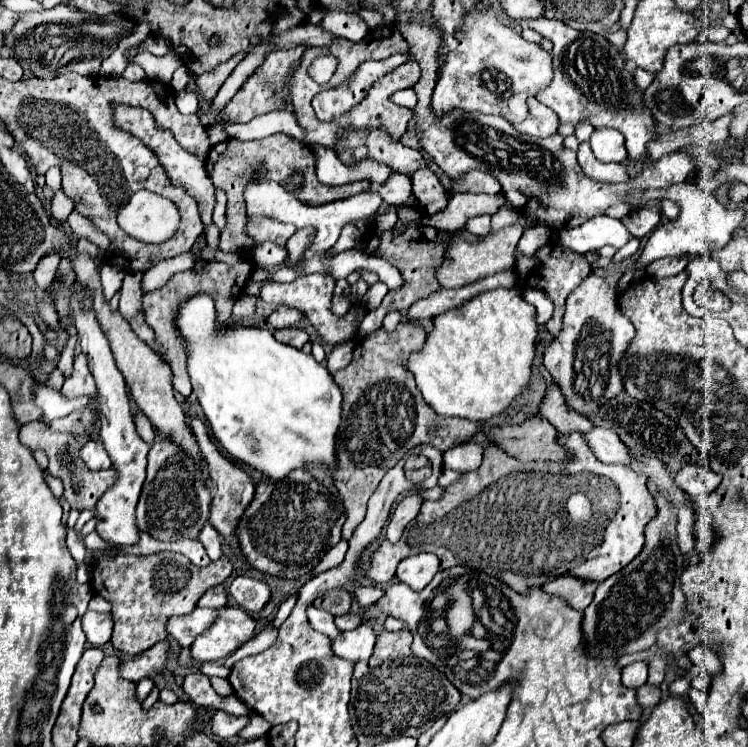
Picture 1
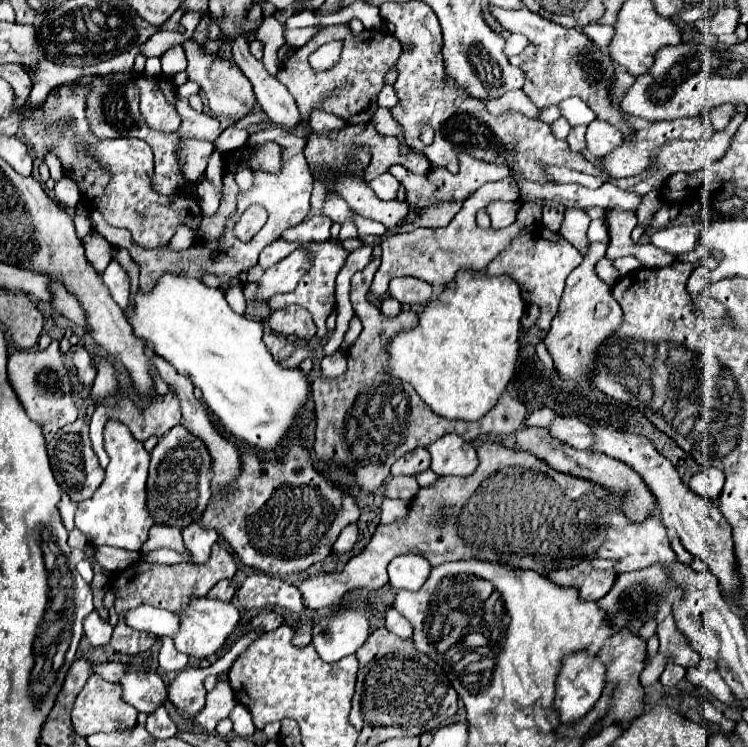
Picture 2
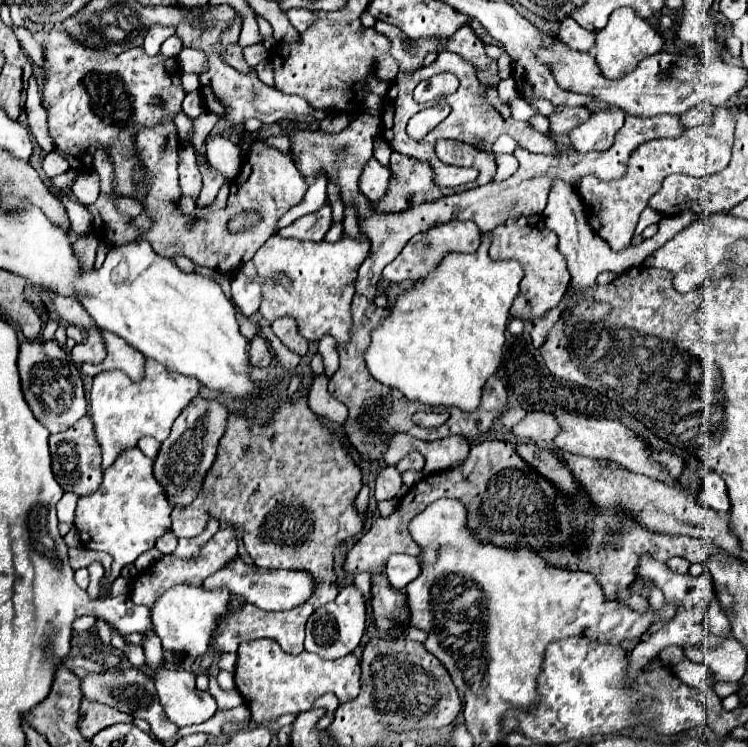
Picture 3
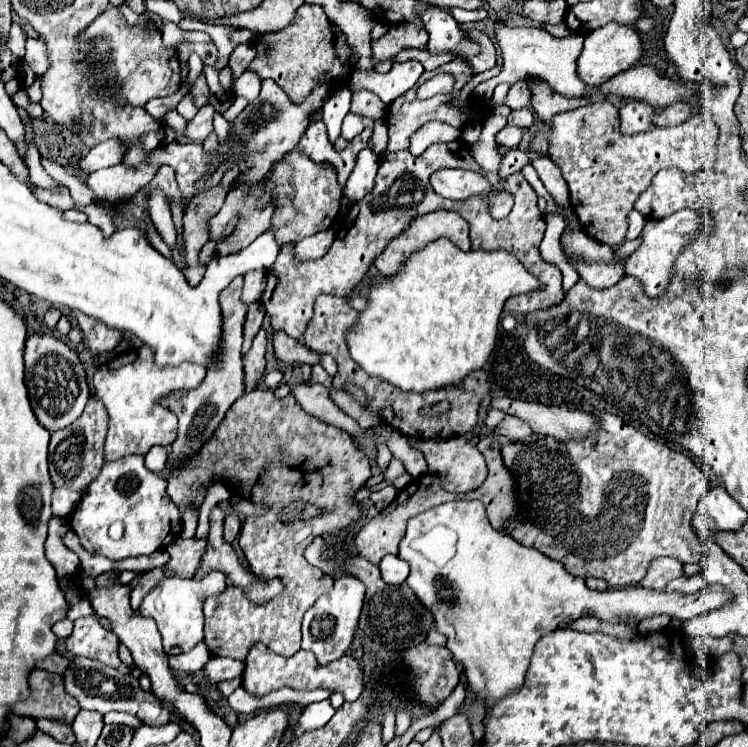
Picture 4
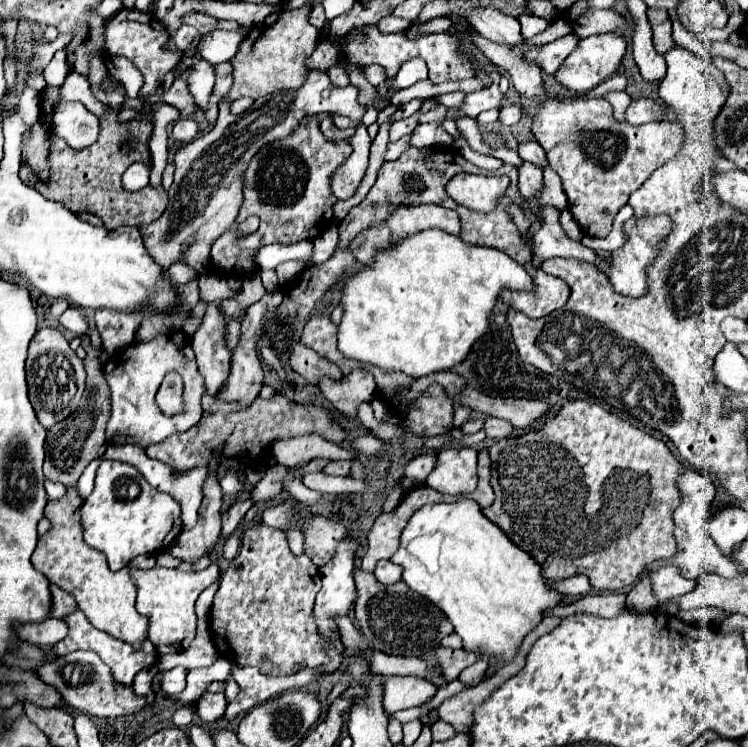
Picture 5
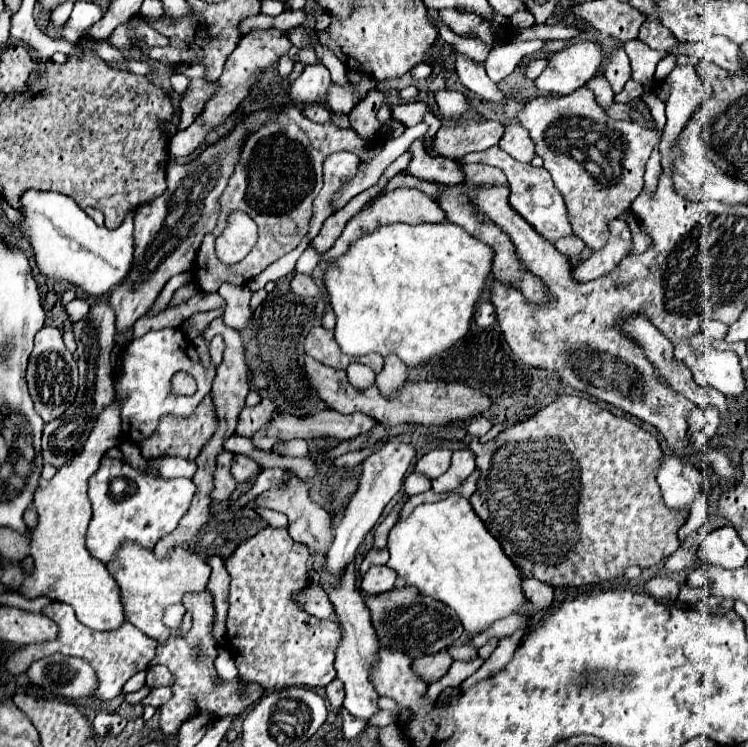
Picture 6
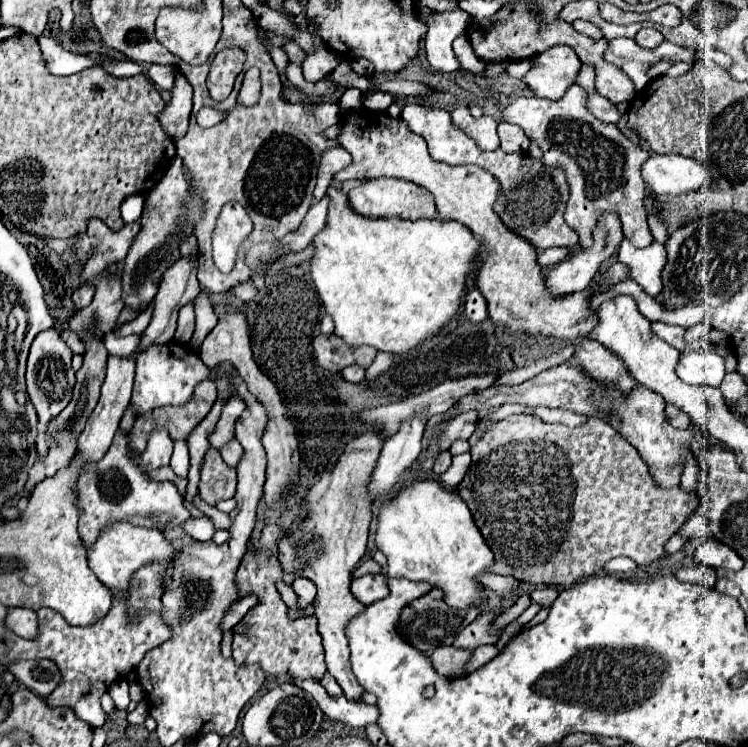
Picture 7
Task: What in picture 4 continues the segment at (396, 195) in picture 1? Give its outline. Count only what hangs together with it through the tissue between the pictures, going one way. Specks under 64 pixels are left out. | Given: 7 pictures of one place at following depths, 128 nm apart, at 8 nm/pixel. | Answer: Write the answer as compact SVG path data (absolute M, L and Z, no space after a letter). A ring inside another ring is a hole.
M364 148L358 154L356 168L354 168L354 172L350 174L350 178L346 182L344 194L352 200L362 200L368 192L372 192L372 188L376 184L378 166L380 166L380 158L370 148Z

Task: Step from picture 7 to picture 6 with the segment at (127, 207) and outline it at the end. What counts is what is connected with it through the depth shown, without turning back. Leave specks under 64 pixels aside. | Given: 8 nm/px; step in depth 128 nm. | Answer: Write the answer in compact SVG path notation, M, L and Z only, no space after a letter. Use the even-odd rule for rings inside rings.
M26 190L20 196L20 222L12 224L12 230L28 242L34 262L44 278L54 282L76 286L86 298L100 300L110 290L120 286L132 270L134 256L134 224L132 216L116 230L100 228L94 220L76 206L76 202L58 192Z

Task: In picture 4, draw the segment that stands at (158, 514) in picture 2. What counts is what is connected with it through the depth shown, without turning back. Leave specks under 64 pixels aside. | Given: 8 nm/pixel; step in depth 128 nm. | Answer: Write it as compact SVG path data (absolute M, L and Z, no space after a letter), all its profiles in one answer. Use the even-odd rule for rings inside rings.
M242 276L234 278L230 282L230 286L220 294L220 306L224 312L224 364L218 370L208 368L206 378L202 380L200 388L194 388L192 392L174 391L161 401L163 406L176 412L176 416L178 416L178 436L170 444L168 460L162 470L164 474L172 474L174 470L182 468L188 460L198 456L202 446L214 436L216 428L224 420L230 406L246 392L240 348L242 348L242 324L246 320L248 304L242 302Z

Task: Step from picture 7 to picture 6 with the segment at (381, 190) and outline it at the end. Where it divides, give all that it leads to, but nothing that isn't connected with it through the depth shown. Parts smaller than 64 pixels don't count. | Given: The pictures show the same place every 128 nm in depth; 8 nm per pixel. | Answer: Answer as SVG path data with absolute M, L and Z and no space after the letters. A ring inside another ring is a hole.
M398 188L394 192L386 192L384 196L380 196L372 206L368 206L366 210L358 212L356 216L352 216L352 220L348 220L344 232L340 234L340 238L332 244L330 250L326 250L322 254L322 260L332 260L332 258L338 258L338 256L344 256L350 248L352 242L356 242L358 238L362 238L362 234L370 234L374 230L378 230L380 226L388 226L388 224L424 224L424 222L442 222L446 220L446 214L444 210L438 206L436 200L432 200L430 196L426 196L424 192L420 190L414 190L414 188Z

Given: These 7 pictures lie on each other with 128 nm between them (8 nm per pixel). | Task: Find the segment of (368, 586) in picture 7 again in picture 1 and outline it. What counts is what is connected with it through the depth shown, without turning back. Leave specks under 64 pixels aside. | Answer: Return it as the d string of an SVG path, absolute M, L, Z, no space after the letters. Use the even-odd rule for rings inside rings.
M416 554L410 558L404 558L398 564L398 580L408 584L412 590L422 590L440 570L440 560L438 556L432 554Z

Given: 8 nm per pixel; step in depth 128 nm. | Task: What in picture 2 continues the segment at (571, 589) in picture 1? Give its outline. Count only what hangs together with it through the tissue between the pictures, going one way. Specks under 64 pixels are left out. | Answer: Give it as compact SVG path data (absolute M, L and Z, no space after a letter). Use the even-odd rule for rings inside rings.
M596 560L596 562L582 562L568 570L554 570L548 574L548 578L558 586L576 588L582 600L596 602L600 596L608 592L608 588L612 588L616 572L612 572L612 562Z

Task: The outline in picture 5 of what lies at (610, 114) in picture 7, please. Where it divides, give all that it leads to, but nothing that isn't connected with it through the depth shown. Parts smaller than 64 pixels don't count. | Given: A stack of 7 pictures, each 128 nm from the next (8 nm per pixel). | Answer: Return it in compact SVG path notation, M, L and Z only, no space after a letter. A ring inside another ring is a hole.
M638 98L630 104L626 112L626 120L630 124L646 124L646 122L662 122L668 118L668 108L662 102L652 98Z

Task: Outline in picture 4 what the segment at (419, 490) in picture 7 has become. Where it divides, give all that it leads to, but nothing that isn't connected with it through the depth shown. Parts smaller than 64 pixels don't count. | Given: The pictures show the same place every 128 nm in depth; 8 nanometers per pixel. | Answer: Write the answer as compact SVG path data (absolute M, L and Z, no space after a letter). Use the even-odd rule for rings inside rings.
M478 500L446 502L436 508L430 508L424 514L410 518L406 536L400 542L398 556L410 564L410 576L406 578L406 584L416 592L418 600L432 612L434 626L440 634L448 638L446 648L452 652L456 664L460 664L468 690L484 706L486 716L482 718L482 724L486 724L492 704L496 704L510 692L522 688L530 666L530 658L534 654L536 640L558 628L568 626L568 622L574 622L582 616L596 616L598 620L608 620L612 624L628 624L632 620L640 624L646 618L662 614L666 614L672 620L690 620L730 600L730 594L722 586L710 584L706 584L706 588L696 592L694 596L678 592L668 594L646 588L620 588L608 592L590 590L584 578L572 576L556 560L548 560L548 556L536 552L534 548L526 548L512 536L494 530L486 518L484 504ZM442 586L452 588L454 600L442 600L438 596L438 590Z

